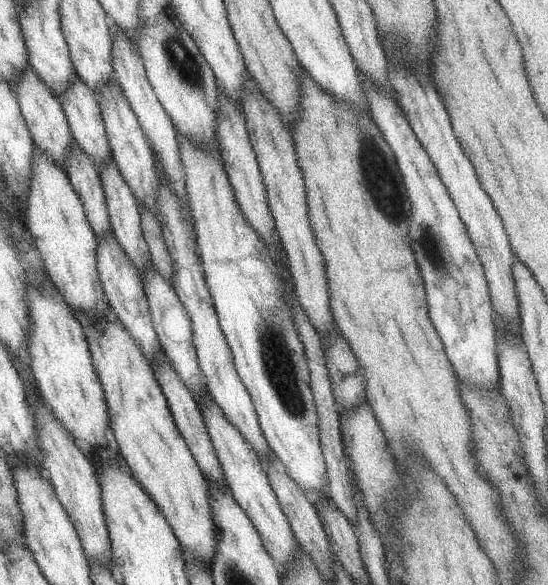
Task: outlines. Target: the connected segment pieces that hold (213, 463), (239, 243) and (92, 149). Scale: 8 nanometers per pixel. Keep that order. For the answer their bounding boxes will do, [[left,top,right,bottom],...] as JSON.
[[153,354,228,489],[178,135,330,503],[62,77,112,172]]

